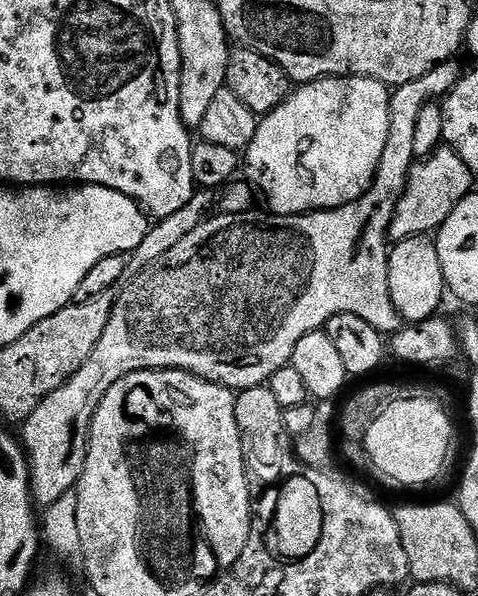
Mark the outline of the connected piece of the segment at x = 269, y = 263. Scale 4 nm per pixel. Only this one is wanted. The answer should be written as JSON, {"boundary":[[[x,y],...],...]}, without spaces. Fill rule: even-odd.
{"boundary":[[[454,61],[442,63],[424,73],[424,77],[416,77],[416,81],[408,81],[408,85],[393,88],[388,145],[384,145],[378,176],[356,201],[331,211],[307,211],[304,215],[271,214],[270,219],[215,214],[215,219],[214,216],[207,218],[205,223],[192,229],[176,249],[168,249],[164,257],[139,270],[138,276],[134,280],[131,278],[118,291],[118,300],[114,302],[100,341],[96,341],[96,349],[92,349],[92,357],[88,357],[88,361],[84,361],[84,365],[80,365],[80,369],[60,385],[60,389],[48,393],[48,397],[44,397],[44,401],[40,401],[21,424],[20,442],[30,461],[30,489],[39,508],[47,509],[77,488],[86,460],[92,417],[104,393],[108,393],[116,381],[128,377],[128,373],[187,371],[237,393],[269,384],[272,373],[290,363],[296,341],[308,333],[323,330],[328,320],[340,313],[364,317],[364,321],[384,337],[402,330],[404,320],[396,305],[392,305],[392,293],[388,289],[390,225],[410,179],[410,168],[416,162],[416,121],[429,103],[449,95],[458,84],[460,70],[456,64]]]}

